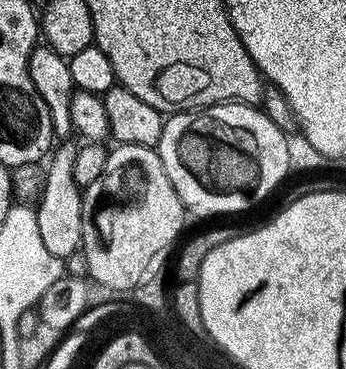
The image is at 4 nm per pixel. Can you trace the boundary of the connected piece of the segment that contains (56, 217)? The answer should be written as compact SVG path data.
M64 143L51 154L43 174L43 189L35 202L38 235L42 235L42 243L50 255L67 259L70 255L81 252L82 243L82 187L74 183L74 159L77 151L75 144Z

